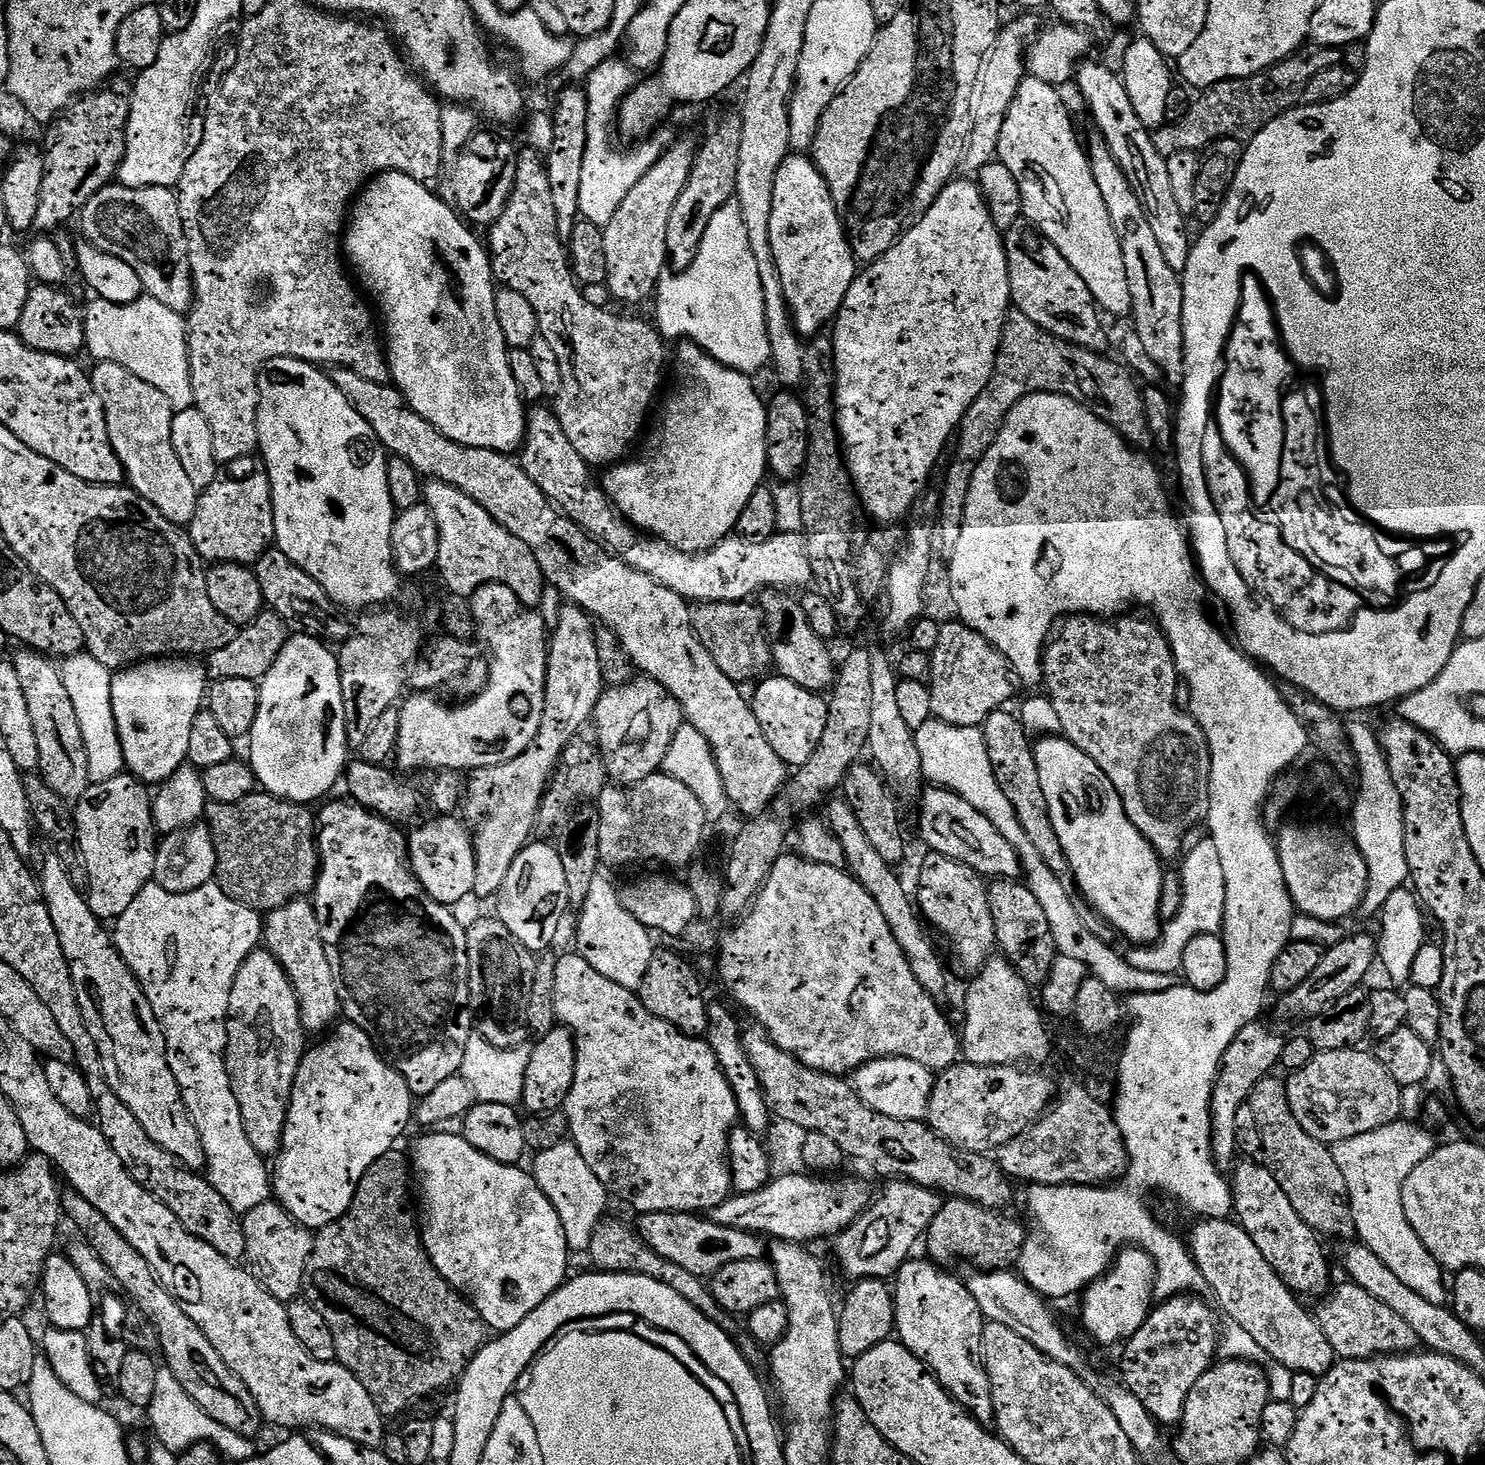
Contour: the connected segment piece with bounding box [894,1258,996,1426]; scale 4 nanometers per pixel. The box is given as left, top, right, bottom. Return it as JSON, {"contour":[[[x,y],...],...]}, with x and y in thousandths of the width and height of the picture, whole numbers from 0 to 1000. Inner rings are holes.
{"contour":[[[612,859],[606,865],[602,872],[602,884],[603,892],[603,906],[605,917],[609,918],[615,927],[618,927],[628,937],[632,943],[641,952],[652,965],[659,972],[665,973],[671,969],[671,960],[668,954],[668,947],[665,937],[663,934],[663,904],[664,903],[659,889],[656,889],[656,883],[653,883],[651,876],[648,873],[640,871],[634,863],[627,859]]]}

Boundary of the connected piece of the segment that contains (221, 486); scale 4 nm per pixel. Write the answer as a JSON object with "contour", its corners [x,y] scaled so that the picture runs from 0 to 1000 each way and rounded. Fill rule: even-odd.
{"contour":[[[170,310],[150,317],[144,329],[133,338],[131,354],[125,358],[125,362],[138,384],[172,386],[184,373],[186,367],[182,324],[177,313]]]}

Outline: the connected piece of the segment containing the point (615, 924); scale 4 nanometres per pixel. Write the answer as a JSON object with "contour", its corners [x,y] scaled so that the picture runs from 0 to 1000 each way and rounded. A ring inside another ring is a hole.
{"contour":[[[402,599],[390,625],[387,647],[389,652],[395,654],[395,657],[397,657],[403,665],[411,668],[411,670],[416,670],[416,673],[420,674],[430,676],[435,668],[435,659],[438,659],[440,639],[432,632],[432,629],[430,629],[430,627],[427,627],[427,624],[424,624],[424,621],[422,621],[416,606],[415,609],[411,601]]]}

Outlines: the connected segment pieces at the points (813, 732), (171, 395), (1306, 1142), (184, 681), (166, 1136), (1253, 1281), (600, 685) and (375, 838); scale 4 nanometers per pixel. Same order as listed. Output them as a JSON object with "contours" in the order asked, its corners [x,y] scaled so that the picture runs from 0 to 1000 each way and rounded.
{"contours":[[[[525,460],[512,463],[509,468],[505,480],[508,490],[510,490],[510,496],[513,496],[513,501],[516,501],[516,506],[519,506],[521,515],[524,515],[524,517],[527,517],[527,520],[533,526],[545,520],[548,512],[551,512],[551,506],[554,506],[554,498],[556,498],[558,478]]],[[[99,201],[87,208],[77,208],[67,203],[63,205],[59,213],[58,210],[56,214],[59,242],[62,242],[63,246],[73,246],[88,253],[88,255],[93,255],[96,261],[101,261],[104,266],[109,266],[119,281],[130,278],[125,216]]],[[[856,733],[847,739],[840,753],[844,758],[847,771],[850,771],[853,797],[856,797],[858,804],[861,804],[861,810],[866,812],[869,823],[874,826],[874,831],[877,831],[879,837],[892,844],[903,844],[905,848],[910,847],[913,844],[913,835],[909,815],[906,812],[906,804],[904,804],[904,799],[901,799],[901,793],[898,793],[897,784],[888,780],[888,777],[882,777],[882,774],[874,769],[874,763],[871,763],[869,758],[867,741],[864,737],[859,736]]],[[[95,452],[79,458],[75,463],[75,484],[82,506],[84,525],[98,537],[107,537],[125,524],[128,512],[128,496],[139,478],[139,459],[132,452]]],[[[32,583],[28,591],[27,595],[26,592],[26,603],[27,604],[27,612],[30,614],[31,621],[34,621],[34,627],[36,629],[36,635],[39,638],[39,643],[42,646],[42,651],[44,654],[44,657],[47,659],[47,665],[50,670],[50,678],[53,678],[53,687],[55,687],[55,695],[58,695],[58,703],[61,703],[61,709],[63,709],[63,711],[66,714],[66,719],[69,722],[69,728],[70,732],[73,734],[73,740],[77,744],[77,747],[79,747],[79,749],[82,749],[82,752],[88,758],[88,760],[90,760],[90,763],[93,763],[96,771],[98,771],[98,774],[101,774],[101,777],[104,777],[104,780],[106,780],[106,782],[109,782],[109,785],[112,785],[118,792],[121,792],[125,797],[135,799],[138,797],[139,790],[137,783],[136,782],[136,777],[133,774],[133,771],[131,769],[131,766],[128,763],[128,760],[125,758],[125,752],[121,746],[120,739],[117,736],[117,730],[114,730],[114,725],[113,724],[113,715],[112,714],[112,709],[109,700],[106,698],[106,695],[104,692],[104,689],[101,687],[101,684],[98,681],[98,678],[96,676],[96,673],[93,670],[93,668],[88,662],[88,659],[81,653],[81,649],[78,647],[78,642],[74,638],[71,631],[63,623],[59,618],[59,612],[56,608],[51,607],[49,596],[46,595],[46,592],[42,588],[42,586],[39,586],[36,583]]],[[[811,833],[805,834],[803,838],[803,846],[801,846],[801,854],[805,863],[808,865],[808,868],[811,870],[811,877],[819,884],[818,889],[822,889],[821,895],[827,898],[826,900],[829,903],[836,905],[839,911],[844,913],[844,916],[850,919],[852,926],[855,929],[866,932],[871,937],[879,937],[890,940],[892,937],[895,937],[898,931],[900,930],[901,926],[898,919],[890,911],[890,905],[886,902],[886,898],[883,895],[880,896],[875,890],[873,883],[867,879],[863,875],[863,872],[850,859],[850,853],[844,851],[844,845],[839,842],[839,840],[835,838],[834,835],[826,833]]],[[[382,411],[379,414],[380,415],[374,420],[374,429],[372,428],[370,431],[365,496],[362,496],[360,506],[357,506],[349,517],[343,517],[343,520],[340,522],[319,524],[314,530],[311,555],[316,563],[318,577],[321,581],[319,609],[321,612],[331,613],[336,610],[341,602],[341,597],[343,597],[343,591],[346,591],[346,586],[359,573],[361,556],[372,534],[372,529],[377,522],[377,515],[388,502],[394,499],[393,494],[401,489],[404,474],[408,469],[405,455],[403,455],[399,423],[388,412]]],[[[226,546],[224,549],[219,548],[218,549],[219,552],[212,555],[215,580],[215,596],[213,597],[211,619],[215,639],[218,642],[218,648],[221,649],[222,662],[228,673],[231,693],[236,698],[240,699],[251,709],[251,713],[258,719],[261,726],[268,730],[268,733],[271,733],[278,749],[282,749],[290,747],[290,744],[293,744],[298,739],[300,739],[300,736],[309,732],[311,722],[314,719],[314,711],[319,702],[319,691],[313,681],[309,680],[309,677],[312,678],[315,676],[315,634],[312,630],[310,631],[309,627],[304,623],[306,622],[302,618],[296,617],[292,613],[290,613],[281,602],[275,586],[275,571],[269,569],[270,566],[265,560],[253,556],[242,549],[232,546]]]]}

